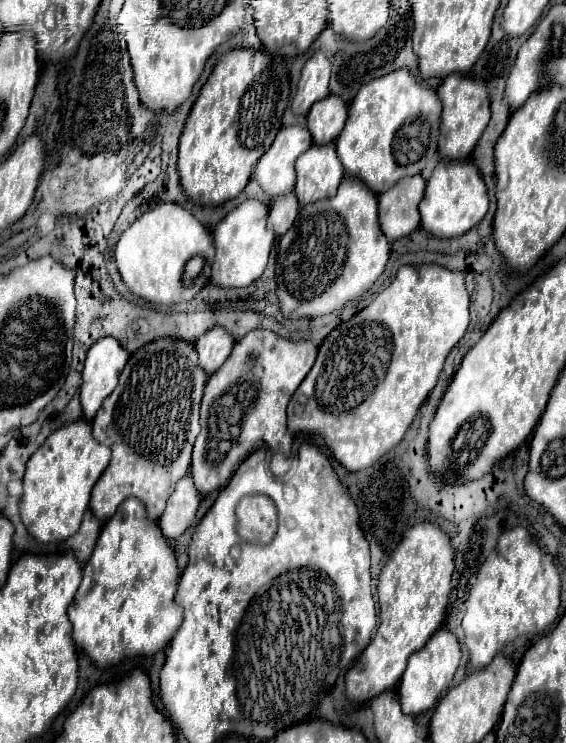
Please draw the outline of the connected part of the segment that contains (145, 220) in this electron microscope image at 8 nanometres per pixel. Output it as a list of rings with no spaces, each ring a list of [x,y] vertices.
[[[164,202],[144,212],[116,244],[116,264],[126,288],[152,304],[178,304],[192,300],[208,282],[214,260],[210,230],[186,208]]]

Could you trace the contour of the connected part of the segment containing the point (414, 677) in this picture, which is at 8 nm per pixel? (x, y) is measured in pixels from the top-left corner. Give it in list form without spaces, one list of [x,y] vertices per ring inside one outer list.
[[[440,628],[426,642],[426,646],[422,650],[416,650],[408,660],[408,668],[402,676],[400,690],[398,690],[402,710],[406,714],[422,714],[422,712],[430,710],[438,702],[442,692],[448,690],[452,676],[458,668],[458,662],[460,662],[460,642],[456,638],[456,634],[450,632],[448,628]]]

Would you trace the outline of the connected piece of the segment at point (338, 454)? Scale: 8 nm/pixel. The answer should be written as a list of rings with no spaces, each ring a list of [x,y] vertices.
[[[436,264],[402,266],[392,284],[380,292],[370,306],[326,336],[318,348],[312,370],[288,404],[288,428],[292,432],[320,434],[334,458],[350,472],[370,468],[378,458],[400,444],[420,406],[436,386],[448,352],[460,342],[470,324],[468,304],[470,298],[462,272],[452,272]]]

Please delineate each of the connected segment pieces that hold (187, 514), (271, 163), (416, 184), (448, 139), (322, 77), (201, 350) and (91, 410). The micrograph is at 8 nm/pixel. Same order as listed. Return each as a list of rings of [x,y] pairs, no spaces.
[[[188,474],[176,484],[174,494],[168,498],[166,510],[158,520],[162,534],[166,538],[178,538],[192,524],[198,504],[200,504],[200,494],[194,488],[194,482],[190,480]]]
[[[286,126],[276,134],[268,152],[256,164],[256,180],[270,198],[278,198],[294,188],[294,162],[312,146],[308,128]]]
[[[420,174],[398,180],[398,184],[378,196],[378,220],[390,242],[410,236],[420,228],[418,204],[422,196],[424,178]]]
[[[450,74],[438,88],[438,98],[444,104],[442,110],[442,128],[438,138],[438,150],[444,160],[464,160],[472,154],[480,134],[490,122],[490,94],[484,82],[464,76]]]
[[[324,50],[314,52],[302,68],[302,78],[298,82],[298,94],[294,96],[294,112],[308,114],[310,106],[328,96],[328,80],[330,80],[330,58]]]
[[[214,326],[204,336],[200,336],[194,346],[198,352],[198,364],[210,376],[228,360],[234,346],[234,338],[224,328]]]
[[[102,338],[90,346],[80,388],[80,402],[86,422],[94,420],[102,400],[116,388],[128,356],[128,350],[124,350],[114,338]]]

